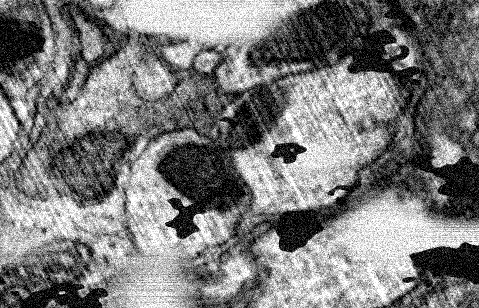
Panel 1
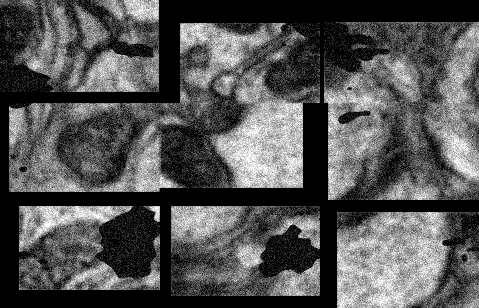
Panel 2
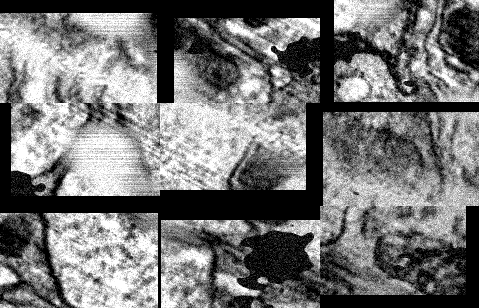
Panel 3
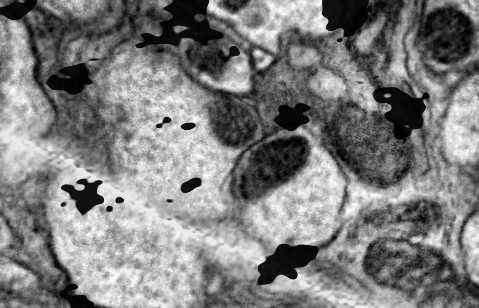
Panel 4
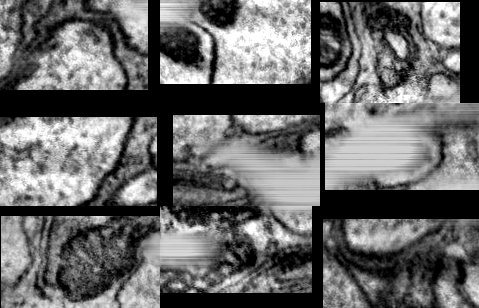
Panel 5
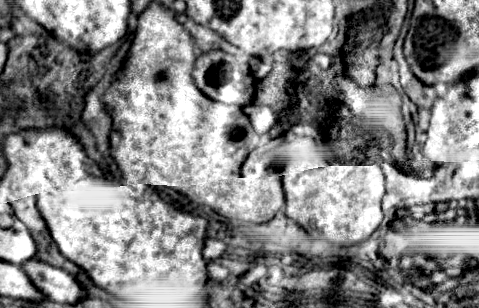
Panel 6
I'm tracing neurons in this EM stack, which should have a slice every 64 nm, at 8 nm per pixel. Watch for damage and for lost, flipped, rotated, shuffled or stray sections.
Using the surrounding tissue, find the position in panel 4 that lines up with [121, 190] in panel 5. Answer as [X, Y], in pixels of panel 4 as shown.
[49, 283]

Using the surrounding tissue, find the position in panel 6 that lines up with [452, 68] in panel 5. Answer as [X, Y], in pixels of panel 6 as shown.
[304, 70]

